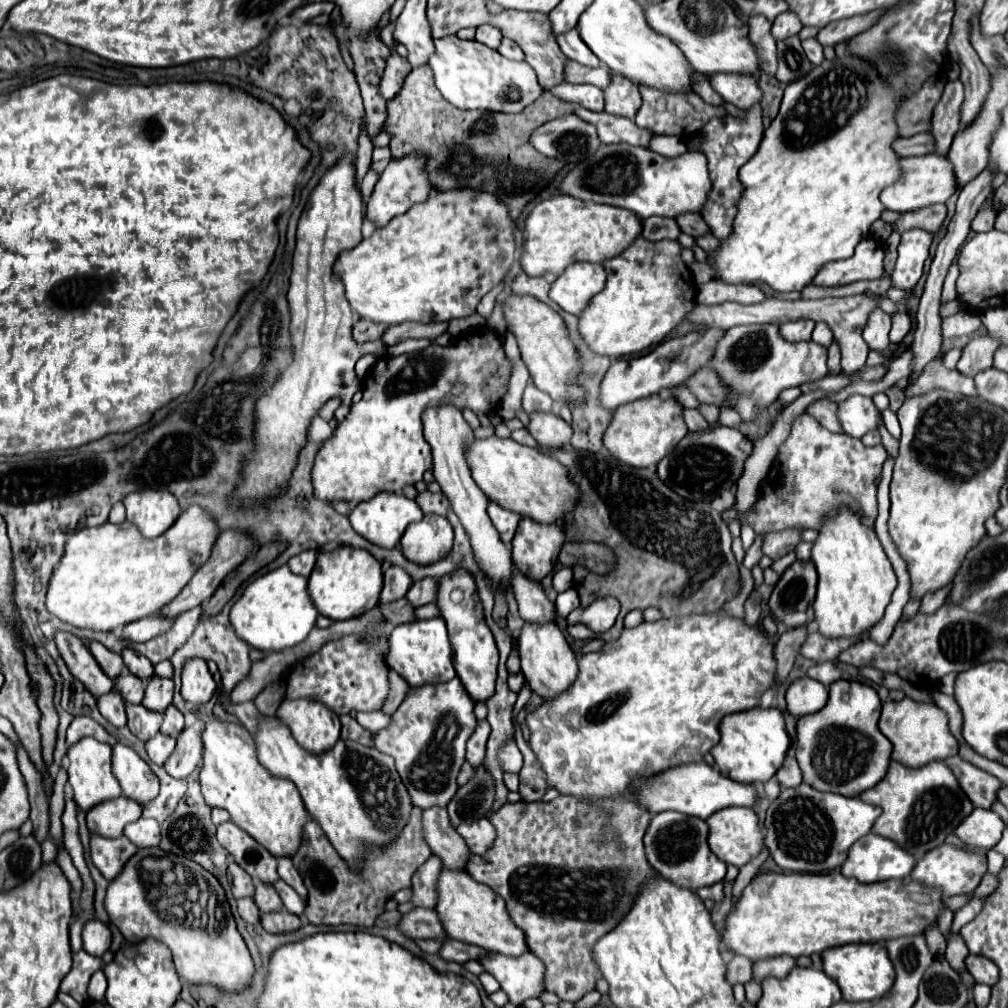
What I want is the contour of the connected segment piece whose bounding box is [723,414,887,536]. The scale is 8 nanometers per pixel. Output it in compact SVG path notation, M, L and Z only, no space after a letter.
M797 416L791 422L791 432L785 438L785 442L779 446L777 456L767 472L767 476L761 480L757 488L757 500L747 512L739 512L735 506L723 512L725 520L739 520L741 526L749 524L753 526L755 534L771 534L781 532L785 528L817 528L821 524L821 516L833 514L839 504L849 502L851 508L857 508L861 520L865 520L867 526L875 524L877 518L877 484L875 478L881 474L883 462L887 458L887 452L883 444L877 446L865 446L861 440L845 436L845 434L833 434L817 424L811 416Z

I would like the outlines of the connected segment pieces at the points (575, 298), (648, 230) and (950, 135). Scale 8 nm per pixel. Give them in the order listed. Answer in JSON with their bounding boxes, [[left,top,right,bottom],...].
[[549,262,605,316],[641,216,679,242],[929,80,965,156]]

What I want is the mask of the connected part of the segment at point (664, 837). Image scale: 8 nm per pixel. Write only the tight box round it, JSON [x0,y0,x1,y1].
[645,812,727,890]

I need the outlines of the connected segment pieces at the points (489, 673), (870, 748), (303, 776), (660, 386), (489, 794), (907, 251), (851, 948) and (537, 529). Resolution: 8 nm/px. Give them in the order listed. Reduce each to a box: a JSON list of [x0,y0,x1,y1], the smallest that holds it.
[[437,568,499,702],[797,680,893,796],[253,714,413,866],[599,332,723,412],[447,768,495,826],[891,230,933,288],[823,942,895,1002],[513,518,565,580]]

